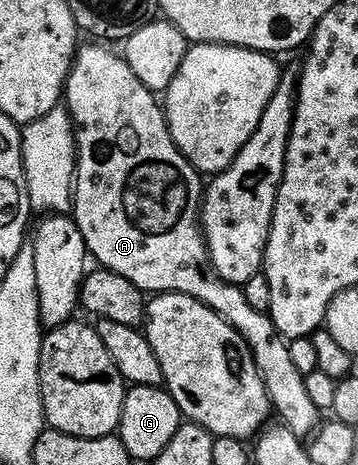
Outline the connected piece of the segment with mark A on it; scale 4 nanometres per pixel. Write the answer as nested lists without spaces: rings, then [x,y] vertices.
[[[98,41],[86,42],[75,50],[70,70],[66,73],[64,106],[74,125],[76,148],[72,218],[84,237],[89,258],[93,262],[95,259],[99,268],[120,273],[120,277],[128,277],[128,281],[132,281],[132,285],[144,293],[184,293],[224,317],[228,325],[237,329],[240,337],[244,337],[250,346],[256,369],[266,386],[273,414],[282,418],[279,419],[281,426],[299,437],[313,435],[320,426],[320,413],[304,389],[305,375],[296,369],[288,354],[287,340],[278,334],[269,314],[252,309],[252,305],[248,305],[245,290],[237,283],[224,281],[212,265],[200,226],[204,179],[172,141],[163,104],[154,100],[157,99],[155,92],[148,90],[144,81],[140,81],[140,77],[128,69],[125,58],[119,52],[117,55],[109,51],[106,48],[109,46]]]

